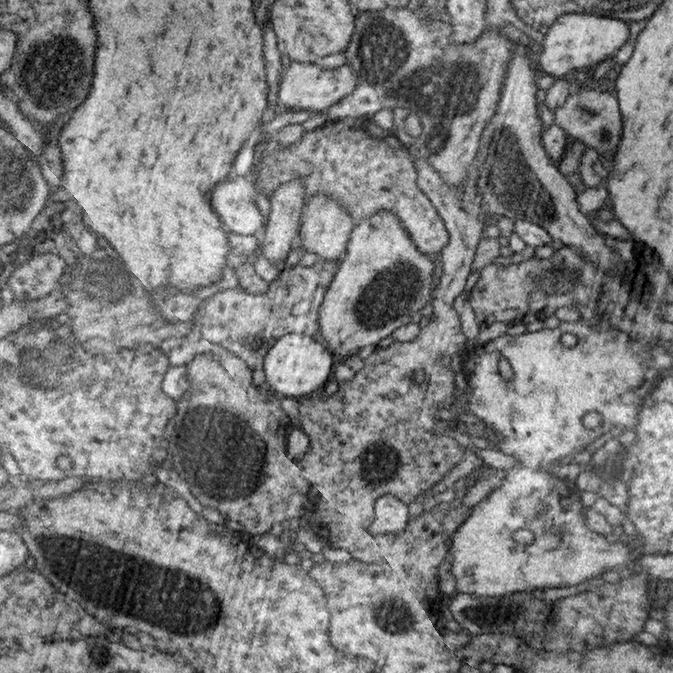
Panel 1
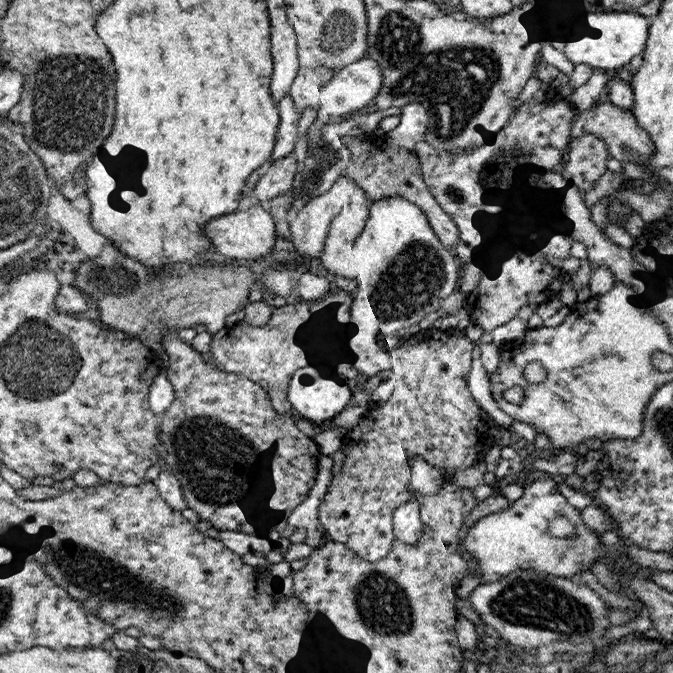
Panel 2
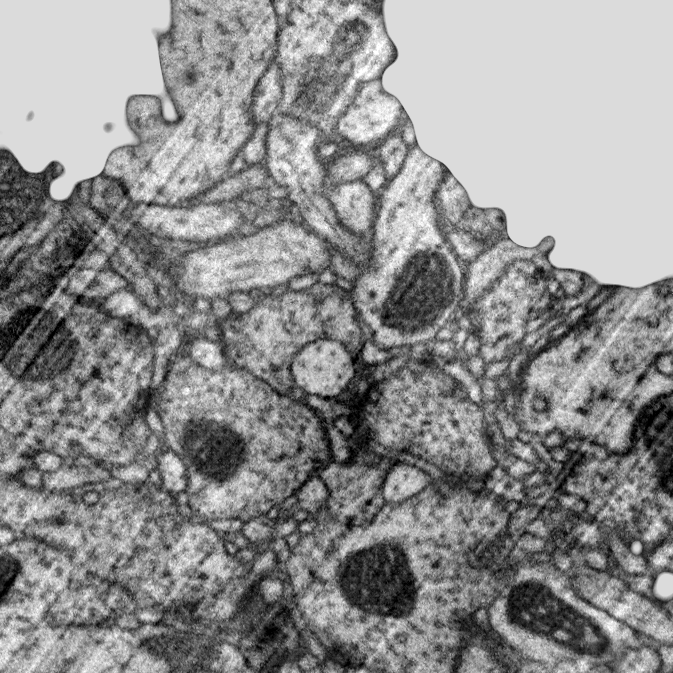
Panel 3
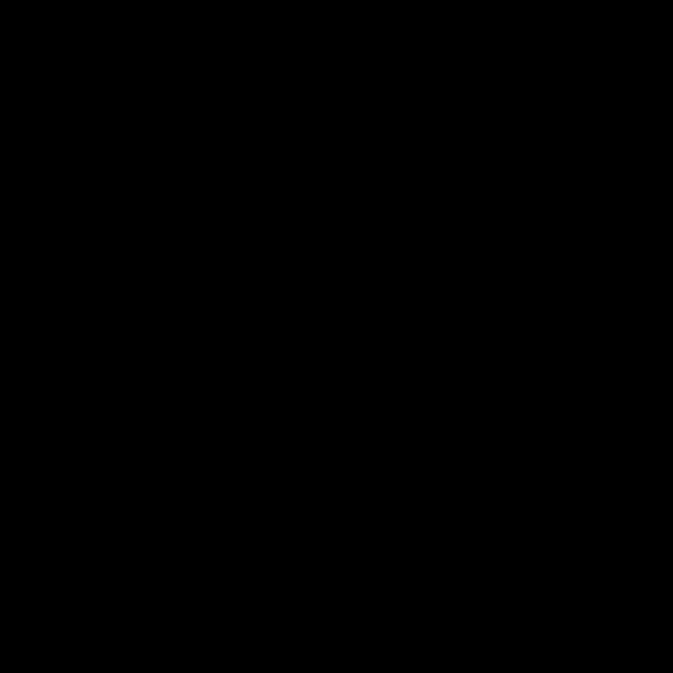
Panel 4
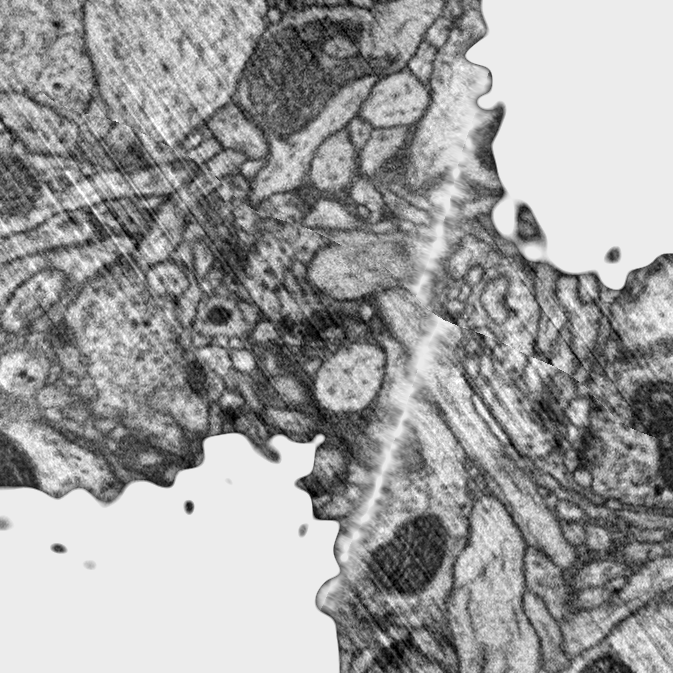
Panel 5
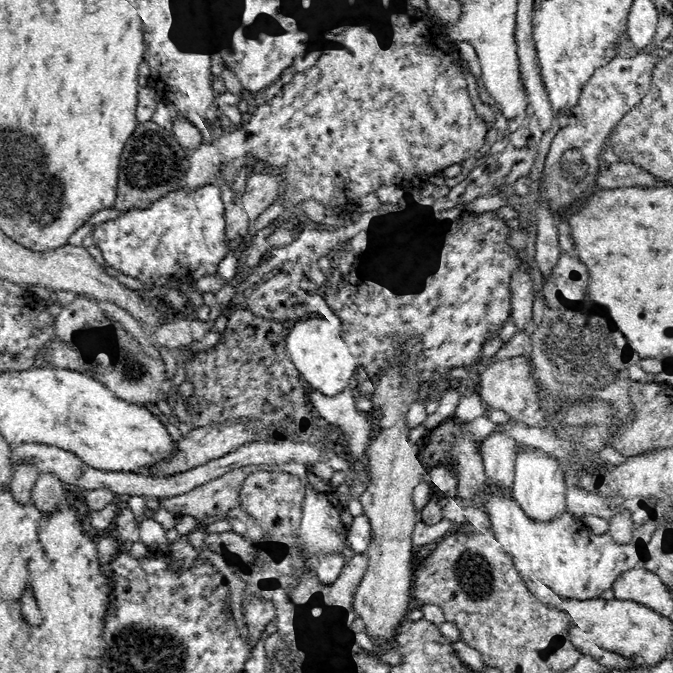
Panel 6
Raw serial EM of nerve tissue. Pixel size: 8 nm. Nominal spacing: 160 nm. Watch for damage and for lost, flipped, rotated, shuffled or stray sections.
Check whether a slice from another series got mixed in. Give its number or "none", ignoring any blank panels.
none

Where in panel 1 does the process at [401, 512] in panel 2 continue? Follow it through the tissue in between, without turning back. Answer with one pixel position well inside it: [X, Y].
[391, 516]

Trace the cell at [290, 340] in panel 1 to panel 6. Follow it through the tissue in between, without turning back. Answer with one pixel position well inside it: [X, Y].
[325, 358]

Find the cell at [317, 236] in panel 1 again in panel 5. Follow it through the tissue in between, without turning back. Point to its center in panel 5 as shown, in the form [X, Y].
[334, 164]

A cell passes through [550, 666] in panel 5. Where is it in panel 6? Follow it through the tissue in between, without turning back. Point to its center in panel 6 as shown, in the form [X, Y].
[47, 460]

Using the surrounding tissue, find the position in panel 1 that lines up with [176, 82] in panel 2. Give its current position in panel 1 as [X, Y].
[157, 51]

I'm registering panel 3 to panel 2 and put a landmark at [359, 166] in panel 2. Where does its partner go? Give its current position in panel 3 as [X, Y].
[364, 183]

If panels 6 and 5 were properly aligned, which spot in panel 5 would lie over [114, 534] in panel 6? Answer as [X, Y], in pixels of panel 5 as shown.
[593, 510]

